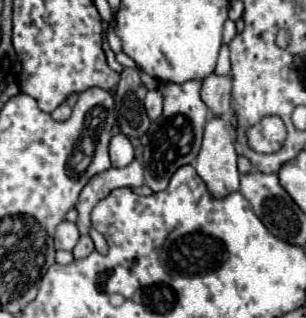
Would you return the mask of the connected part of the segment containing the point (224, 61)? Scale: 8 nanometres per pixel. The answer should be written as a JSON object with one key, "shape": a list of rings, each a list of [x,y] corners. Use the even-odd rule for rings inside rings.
{"shape":[[[226,45],[220,49],[220,57],[218,57],[214,73],[218,73],[218,75],[230,75],[230,57],[228,57],[228,47]]]}

